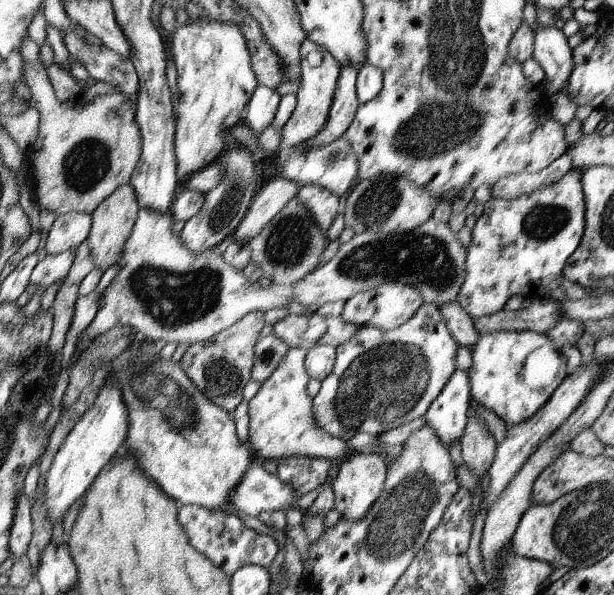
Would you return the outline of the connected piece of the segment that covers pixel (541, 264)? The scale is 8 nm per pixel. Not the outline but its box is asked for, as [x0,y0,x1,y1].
[456,168,590,318]

